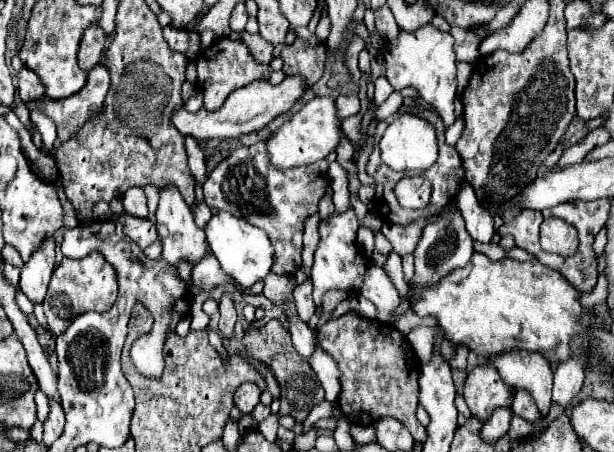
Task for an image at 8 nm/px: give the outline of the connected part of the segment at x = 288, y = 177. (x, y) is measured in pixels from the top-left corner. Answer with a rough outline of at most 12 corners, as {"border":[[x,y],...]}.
{"border":[[263,142],[221,160],[211,208],[245,216],[273,244],[273,272],[301,266],[303,220],[327,162],[277,170]]}

